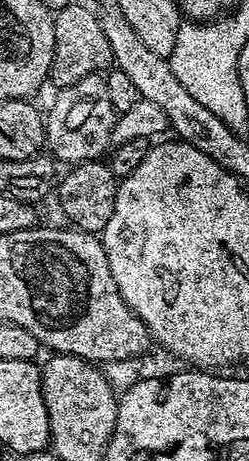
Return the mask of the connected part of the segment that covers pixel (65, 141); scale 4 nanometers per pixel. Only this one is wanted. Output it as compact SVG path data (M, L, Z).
M93 74L57 91L46 120L46 146L59 163L79 164L101 159L111 149L116 115L108 100L108 84L102 74Z

